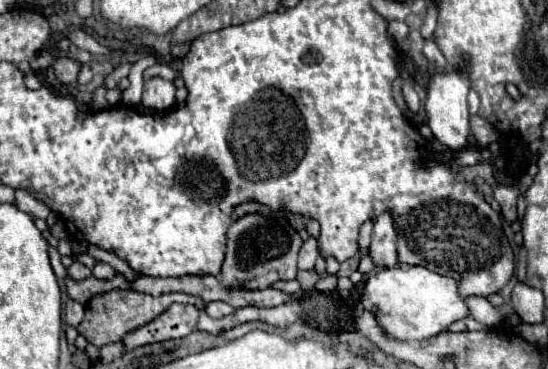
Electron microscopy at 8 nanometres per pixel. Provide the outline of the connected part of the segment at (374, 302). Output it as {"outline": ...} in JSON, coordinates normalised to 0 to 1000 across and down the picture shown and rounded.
{"outline":[[[774,721],[697,726],[664,770],[664,824],[693,846],[693,883],[712,916],[777,921],[814,894],[825,873],[854,856],[854,829],[836,797],[836,764],[818,748],[785,737]]]}

